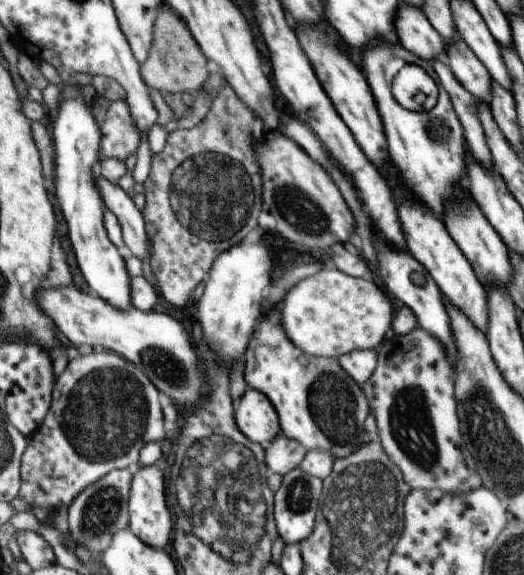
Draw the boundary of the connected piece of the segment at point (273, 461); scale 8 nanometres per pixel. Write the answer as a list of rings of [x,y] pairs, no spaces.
[[[283,434],[277,435],[265,448],[265,465],[271,473],[282,476],[297,468],[301,463],[306,449],[298,441],[289,439]]]

